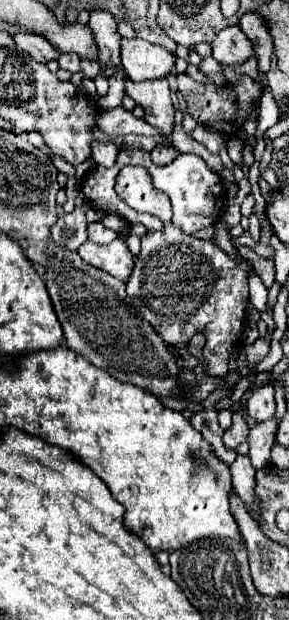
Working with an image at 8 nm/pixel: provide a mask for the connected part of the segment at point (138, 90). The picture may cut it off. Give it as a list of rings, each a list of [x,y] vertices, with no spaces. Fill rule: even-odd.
[[[125,76],[125,92],[131,96],[139,106],[143,106],[145,116],[143,120],[149,122],[151,126],[163,130],[165,134],[171,132],[173,128],[173,118],[175,118],[175,108],[169,96],[169,84],[167,80],[149,80],[149,82],[131,82]]]

